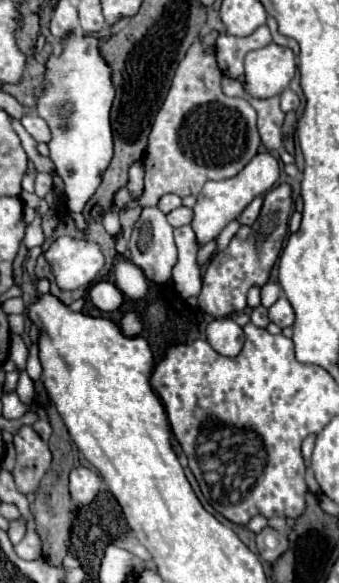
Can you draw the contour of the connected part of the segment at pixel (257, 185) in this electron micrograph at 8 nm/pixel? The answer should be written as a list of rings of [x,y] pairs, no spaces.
[[[263,151],[263,153],[257,153],[235,177],[231,179],[223,179],[223,181],[207,181],[203,191],[197,195],[197,203],[193,207],[193,231],[197,235],[197,241],[201,245],[205,245],[207,241],[211,239],[217,239],[217,235],[221,233],[221,229],[239,217],[239,213],[259,195],[267,193],[275,181],[279,179],[279,163],[277,159],[269,153],[269,151]]]

